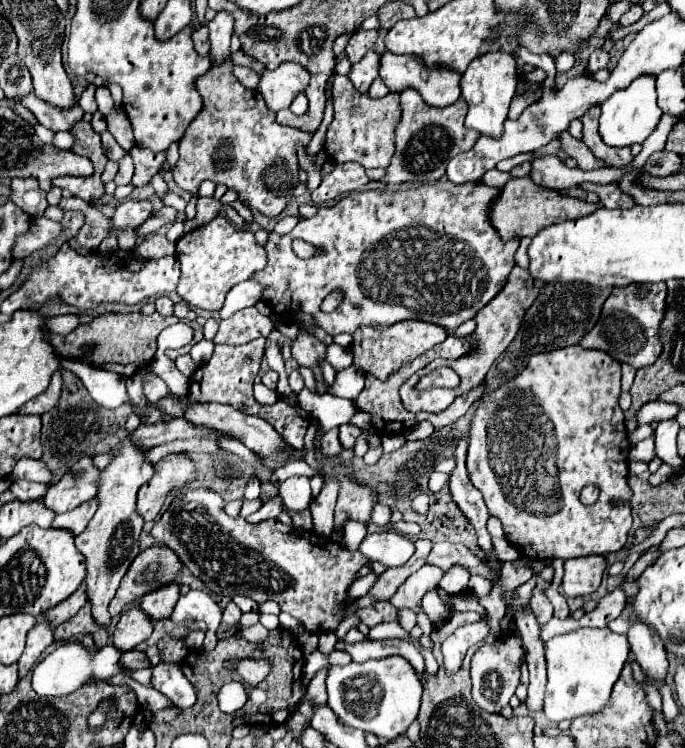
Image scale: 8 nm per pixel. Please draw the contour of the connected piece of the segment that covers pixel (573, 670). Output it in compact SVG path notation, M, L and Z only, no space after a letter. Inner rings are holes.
M577 629L567 635L557 635L545 643L547 657L547 689L545 715L559 723L587 713L597 713L605 707L615 681L629 657L627 635L617 635L611 629Z

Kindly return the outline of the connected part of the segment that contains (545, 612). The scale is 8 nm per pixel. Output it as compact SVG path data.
M533 589L533 595L531 595L531 601L529 601L539 625L545 625L545 621L549 621L553 617L553 605L549 603L549 599L545 597L545 593L541 589Z

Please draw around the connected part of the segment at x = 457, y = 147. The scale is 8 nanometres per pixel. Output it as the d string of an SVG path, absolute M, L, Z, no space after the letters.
M413 89L399 93L401 97L401 121L395 129L395 153L385 169L381 183L433 183L445 175L445 167L451 157L467 151L475 145L479 133L465 127L467 105L463 99L449 107L431 107Z

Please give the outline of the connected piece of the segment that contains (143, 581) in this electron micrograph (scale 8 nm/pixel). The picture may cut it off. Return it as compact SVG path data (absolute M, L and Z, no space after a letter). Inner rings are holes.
M165 545L147 547L133 559L127 575L121 581L119 591L109 603L109 613L121 615L127 605L143 597L143 591L151 593L165 585L179 583L181 569L183 563L169 547Z

